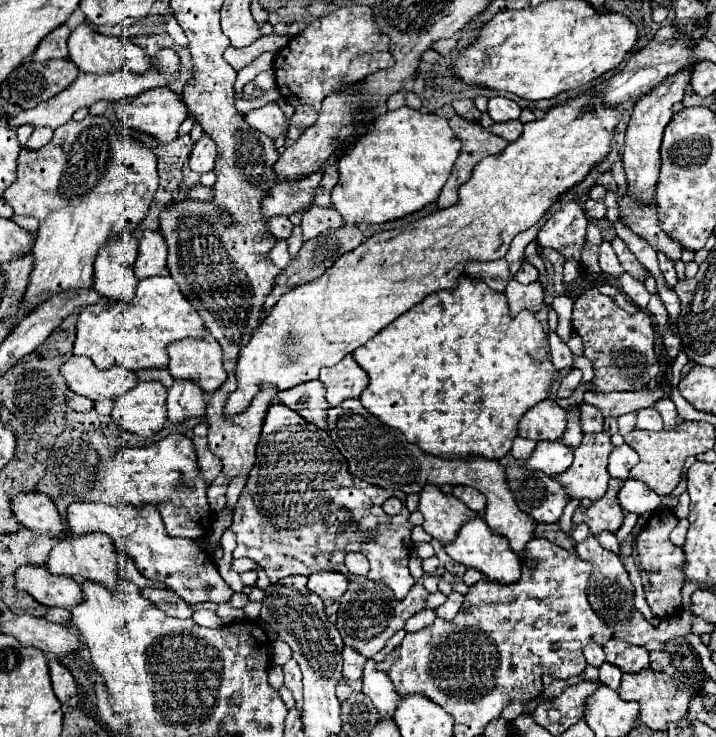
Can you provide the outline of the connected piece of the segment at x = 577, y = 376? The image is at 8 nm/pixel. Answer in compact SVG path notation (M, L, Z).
M570 369L570 373L562 379L560 383L560 389L558 389L558 399L568 399L572 395L572 391L580 385L582 381L582 371L580 369Z

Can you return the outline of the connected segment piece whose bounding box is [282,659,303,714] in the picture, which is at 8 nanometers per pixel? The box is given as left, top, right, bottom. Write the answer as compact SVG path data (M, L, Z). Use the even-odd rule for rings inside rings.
M290 659L284 665L282 665L284 675L286 675L286 687L294 693L294 699L296 699L296 707L300 709L300 713L303 713L303 685L301 670L295 660Z

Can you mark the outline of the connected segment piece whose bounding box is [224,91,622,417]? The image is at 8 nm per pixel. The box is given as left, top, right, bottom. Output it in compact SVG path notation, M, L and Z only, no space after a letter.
M584 91L564 103L558 103L542 119L526 123L524 135L516 143L510 143L500 155L482 159L472 173L472 179L460 187L460 201L454 207L434 211L402 229L372 235L354 251L344 253L336 265L328 269L328 273L282 295L268 317L262 319L262 325L254 331L250 343L240 351L236 367L238 389L226 401L226 417L246 411L252 397L260 391L260 383L272 383L284 391L310 379L318 379L320 369L332 367L342 357L354 353L360 345L430 293L454 289L470 261L502 259L518 233L538 223L552 203L556 203L568 189L582 183L584 177L608 157L614 129L620 119L622 113L614 107L604 107L600 97L592 91Z

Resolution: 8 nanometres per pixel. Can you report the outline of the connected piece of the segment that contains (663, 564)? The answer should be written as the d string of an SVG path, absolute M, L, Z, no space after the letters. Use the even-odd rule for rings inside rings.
M658 509L656 513L650 515L648 525L642 529L642 533L636 539L636 549L638 549L638 559L644 571L648 571L648 579L650 579L650 587L644 591L646 601L652 609L652 613L658 619L668 619L674 613L678 613L678 609L682 607L682 595L680 589L684 585L684 575L682 575L682 567L684 567L684 553L682 549L674 547L670 543L670 531L678 525L678 517L672 511L666 509Z

